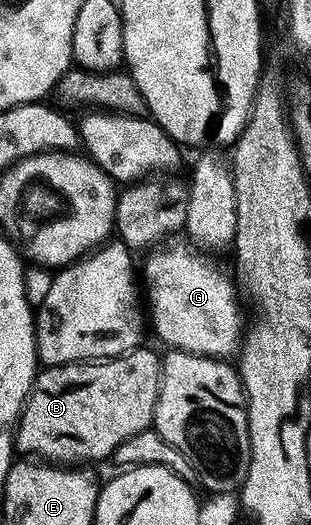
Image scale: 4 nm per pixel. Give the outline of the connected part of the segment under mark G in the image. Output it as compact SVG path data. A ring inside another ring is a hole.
M173 241L171 244L161 245L159 248L151 251L147 255L148 258L144 262L144 274L142 270L142 282L148 285L148 298L146 294L146 302L152 305L152 322L150 318L150 326L156 329L156 334L161 338L162 341L165 342L165 347L171 348L173 350L185 350L186 352L190 352L191 354L205 354L207 358L218 358L221 360L227 359L229 356L227 354L235 355L237 351L239 351L242 345L242 335L246 330L246 318L244 322L244 318L240 315L240 306L236 303L236 294L238 295L238 286L234 281L233 275L231 273L228 274L223 270L222 267L219 266L218 263L214 262L207 253L201 252L195 245L189 244L187 241L184 242L176 242Z

